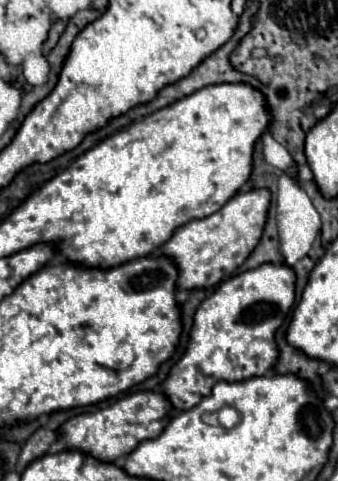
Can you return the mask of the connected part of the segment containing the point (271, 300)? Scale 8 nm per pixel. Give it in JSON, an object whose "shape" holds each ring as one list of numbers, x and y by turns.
{"shape":[[262,264,254,270,240,272,220,284,216,292,212,292,196,310,194,324,190,330,188,346,184,356,170,368,168,378,162,382,162,394,170,400,176,410,190,410,190,406,198,404,198,394,208,394,210,386,218,380,240,382,242,378,266,376,270,374,270,366,274,366,276,328,290,316,294,304,294,282,296,274,292,268,282,264]]}

